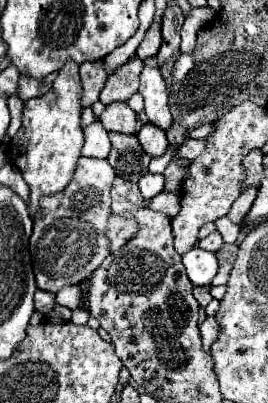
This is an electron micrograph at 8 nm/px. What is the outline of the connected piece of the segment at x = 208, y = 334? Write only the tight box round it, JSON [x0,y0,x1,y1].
[200,316,220,352]

